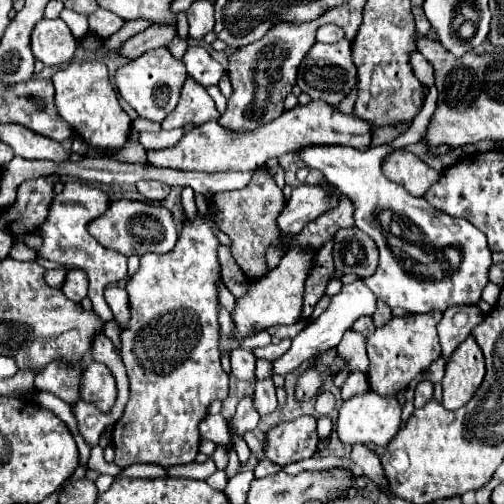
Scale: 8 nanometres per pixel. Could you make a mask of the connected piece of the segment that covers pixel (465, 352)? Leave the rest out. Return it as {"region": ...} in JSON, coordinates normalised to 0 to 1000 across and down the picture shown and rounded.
{"region":[[[927,669],[895,704],[879,748],[879,796],[891,815],[919,808],[950,772],[962,748],[962,716],[938,669]]]}

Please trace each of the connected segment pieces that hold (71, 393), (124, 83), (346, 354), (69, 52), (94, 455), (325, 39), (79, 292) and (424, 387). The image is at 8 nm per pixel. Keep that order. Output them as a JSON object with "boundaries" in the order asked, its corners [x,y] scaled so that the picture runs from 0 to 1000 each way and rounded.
{"boundaries":[[[[161,716],[137,732],[137,724],[89,724],[81,740],[67,752],[75,776],[93,776],[119,790],[139,806],[159,794],[157,768],[161,768]]],[[[323,93],[284,105],[260,125],[236,133],[228,145],[228,169],[236,188],[272,220],[276,232],[296,236],[304,244],[319,244],[347,216],[367,157],[371,157],[367,129],[339,113],[339,105]]],[[[688,657],[677,681],[669,685],[669,700],[688,716],[692,736],[720,736],[728,740],[732,716],[724,700],[724,669],[708,657]]],[[[81,38],[62,69],[62,97],[69,117],[85,129],[125,129],[141,121],[153,81],[121,38]]],[[[196,883],[181,889],[175,929],[192,937],[196,942],[214,940],[224,946],[230,946],[240,935],[240,929],[228,923],[226,917],[214,919],[208,915],[206,891]]],[[[641,50],[633,62],[629,62],[629,81],[637,85],[669,85],[685,73],[681,58],[669,54],[669,50]]],[[[149,534],[149,538],[137,538],[137,542],[133,542],[129,565],[125,565],[125,581],[129,581],[133,593],[141,593],[145,601],[161,601],[161,597],[173,589],[173,569],[177,569],[173,542]]],[[[835,756],[835,760],[823,768],[819,804],[823,804],[823,808],[839,808],[855,788],[859,788],[859,760],[855,760],[855,756]]]]}

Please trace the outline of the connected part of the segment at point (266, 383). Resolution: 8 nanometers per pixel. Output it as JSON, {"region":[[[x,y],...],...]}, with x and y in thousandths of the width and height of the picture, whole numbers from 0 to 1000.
{"region":[[[510,752],[502,796],[514,823],[542,819],[542,812],[550,808],[550,792],[546,792],[546,764],[538,752]]]}

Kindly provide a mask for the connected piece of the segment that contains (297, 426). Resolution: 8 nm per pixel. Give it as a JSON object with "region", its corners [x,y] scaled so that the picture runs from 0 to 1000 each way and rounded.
{"region":[[[601,823],[589,827],[585,835],[558,839],[530,859],[526,907],[565,927],[573,919],[621,907],[629,883],[633,883],[629,831]]]}

